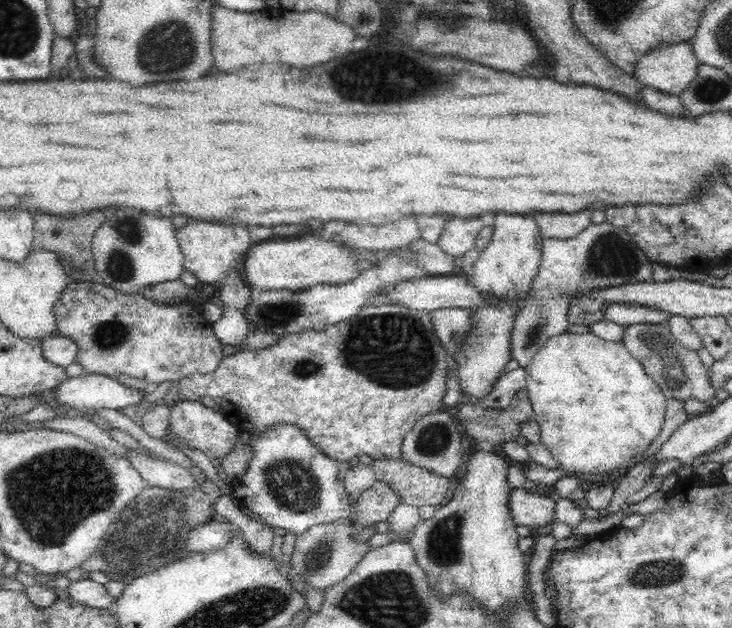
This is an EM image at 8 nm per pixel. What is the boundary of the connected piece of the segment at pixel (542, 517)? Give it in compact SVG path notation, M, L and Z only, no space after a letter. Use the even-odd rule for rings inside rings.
M523 487L512 490L507 507L510 508L512 521L516 525L531 528L537 525L545 526L546 523L556 520L555 502L535 493L529 495Z

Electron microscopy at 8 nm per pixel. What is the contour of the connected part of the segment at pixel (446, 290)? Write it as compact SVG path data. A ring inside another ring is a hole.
M427 276L422 277L418 281L406 281L401 282L396 286L392 286L394 292L392 292L392 302L406 307L408 309L422 310L422 311L438 311L441 309L468 309L476 310L476 308L482 308L482 306L492 306L494 301L490 301L490 297L486 295L480 295L477 289L470 287L469 282L461 277L446 278L442 276Z

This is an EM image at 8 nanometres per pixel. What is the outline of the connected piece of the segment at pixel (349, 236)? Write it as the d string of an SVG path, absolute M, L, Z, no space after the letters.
M412 216L393 221L386 226L344 226L344 232L338 236L347 248L377 251L380 254L392 249L408 248L414 241L420 240L418 223Z

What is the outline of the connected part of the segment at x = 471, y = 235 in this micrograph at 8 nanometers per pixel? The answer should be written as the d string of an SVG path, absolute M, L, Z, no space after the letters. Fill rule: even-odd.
M447 216L437 246L455 258L463 257L474 248L475 240L484 222L478 217L465 219Z

